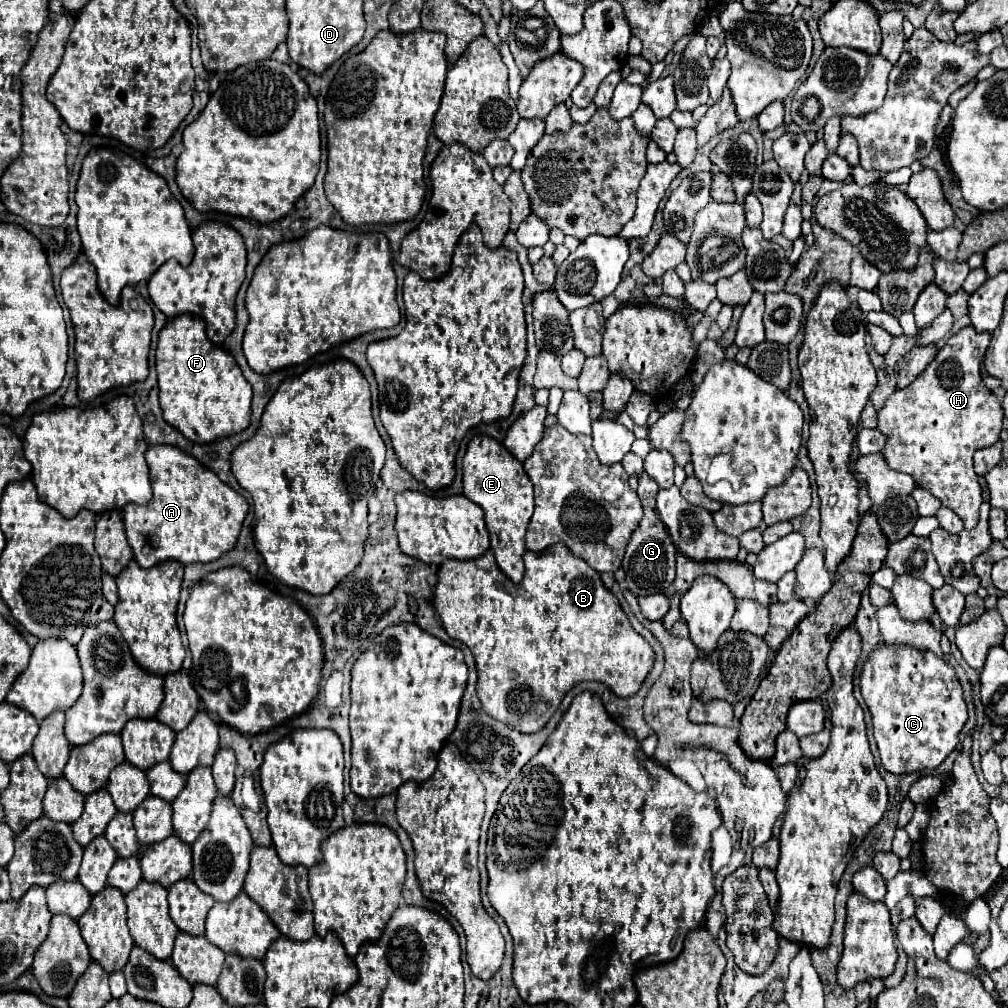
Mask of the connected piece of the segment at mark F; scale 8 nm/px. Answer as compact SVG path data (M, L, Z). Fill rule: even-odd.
M178 315L166 323L158 337L156 371L162 415L192 443L212 443L250 425L252 387L234 357L208 341L202 317Z

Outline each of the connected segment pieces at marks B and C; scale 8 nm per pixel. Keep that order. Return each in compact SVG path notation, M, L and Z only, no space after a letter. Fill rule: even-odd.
M558 543L558 545L554 545L554 547L548 547L548 549L542 551L542 553L527 551L523 556L523 561L525 572L524 579L522 579L520 585L514 585L514 583L500 571L500 567L496 565L496 559L494 559L492 549L488 549L482 557L472 559L472 561L446 559L446 561L440 565L440 569L438 569L438 585L436 585L436 589L434 589L434 607L436 607L438 615L440 615L440 621L442 621L444 629L446 629L446 633L448 633L452 639L462 641L462 643L472 651L472 655L474 655L474 659L476 659L476 669L478 669L478 699L480 699L480 703L482 703L482 709L484 709L492 719L502 721L502 723L508 725L510 729L516 729L516 731L522 731L522 733L536 733L536 731L540 731L540 729L548 723L548 719L554 715L554 711L558 709L560 701L564 699L564 693L568 693L574 685L578 685L578 683L582 683L582 681L600 681L600 683L608 685L618 697L630 697L630 695L634 695L634 693L642 687L646 675L650 673L650 669L652 669L652 665L654 665L654 651L652 651L650 643L646 643L646 639L644 639L642 635L638 635L638 633L632 629L632 625L630 625L626 613L622 611L622 607L620 607L616 595L610 593L610 591L604 587L604 583L602 583L602 579L600 579L600 573L594 571L594 569L590 569L590 565L588 565L586 561L574 557L562 543Z
M888 643L878 645L870 653L868 661L862 665L860 691L864 703L872 713L874 739L880 751L882 765L886 767L886 771L894 775L934 769L956 749L960 731L968 719L966 701L962 697L962 685L950 663L930 651L920 651L906 645L888 645Z

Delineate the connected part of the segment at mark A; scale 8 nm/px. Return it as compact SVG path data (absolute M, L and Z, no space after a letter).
M150 447L146 463L154 495L150 503L126 505L122 511L126 537L140 567L154 567L162 561L178 561L182 565L206 563L232 551L248 513L246 499L202 467L192 455L176 447Z

